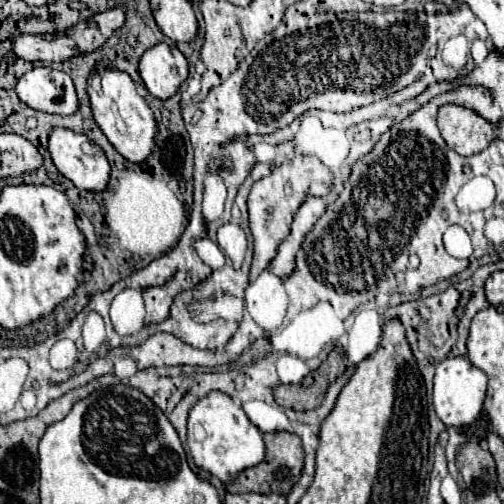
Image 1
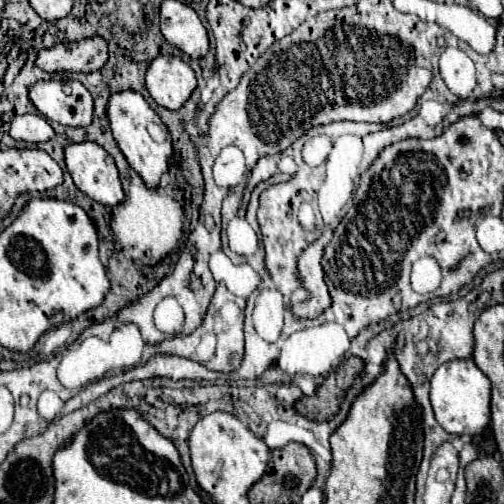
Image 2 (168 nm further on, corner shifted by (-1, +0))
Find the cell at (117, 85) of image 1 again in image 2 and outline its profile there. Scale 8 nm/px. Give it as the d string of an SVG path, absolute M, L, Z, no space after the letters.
M122 91L112 95L108 103L108 119L114 139L130 167L142 177L148 189L156 189L160 185L160 177L168 171L172 157L172 139L166 125L152 111L148 101L136 91Z

